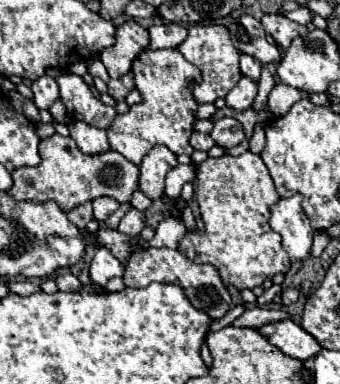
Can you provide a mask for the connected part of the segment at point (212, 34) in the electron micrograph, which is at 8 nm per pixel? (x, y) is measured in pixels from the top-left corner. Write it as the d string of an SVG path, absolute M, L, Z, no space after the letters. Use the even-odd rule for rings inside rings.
M191 25L189 27L189 37L177 47L183 57L197 65L203 73L203 81L193 87L193 95L199 103L213 103L221 97L225 97L241 79L239 71L239 51L235 49L227 27L223 25Z

